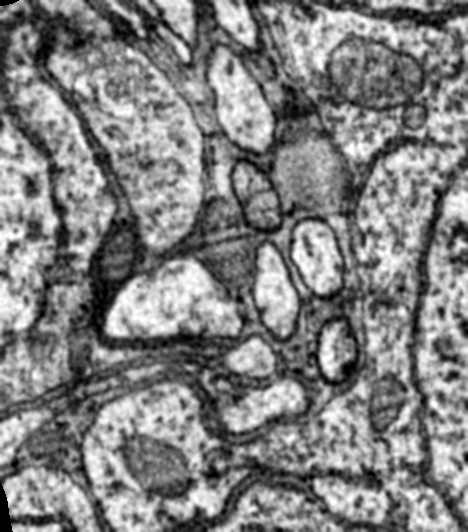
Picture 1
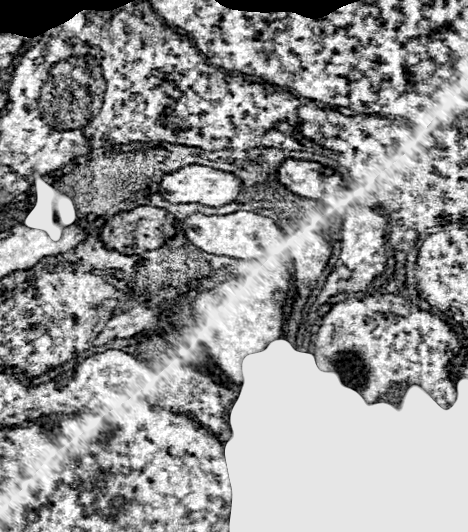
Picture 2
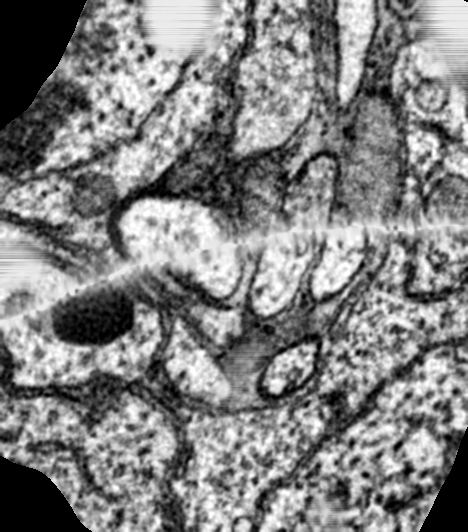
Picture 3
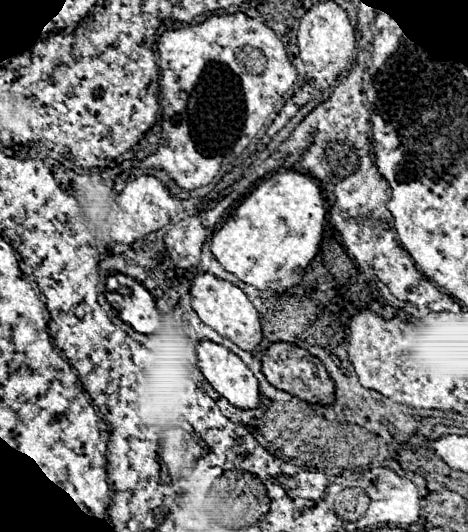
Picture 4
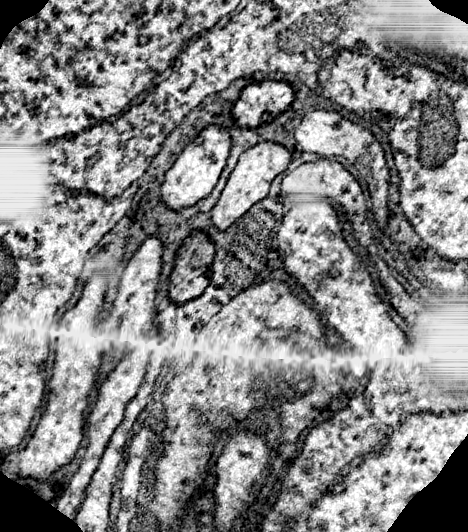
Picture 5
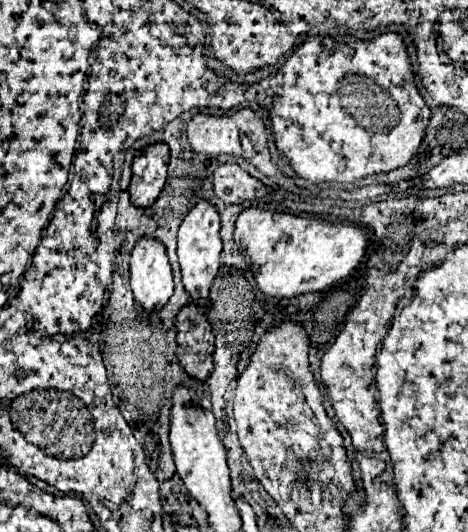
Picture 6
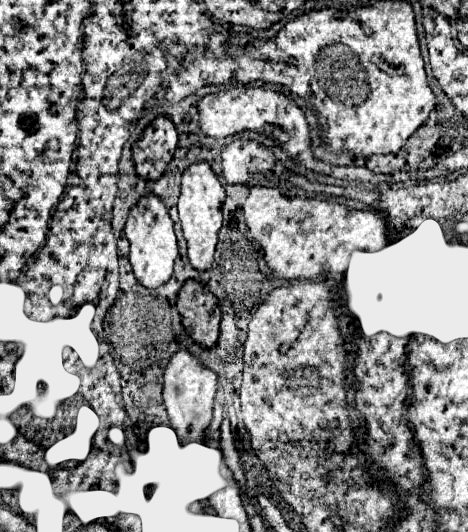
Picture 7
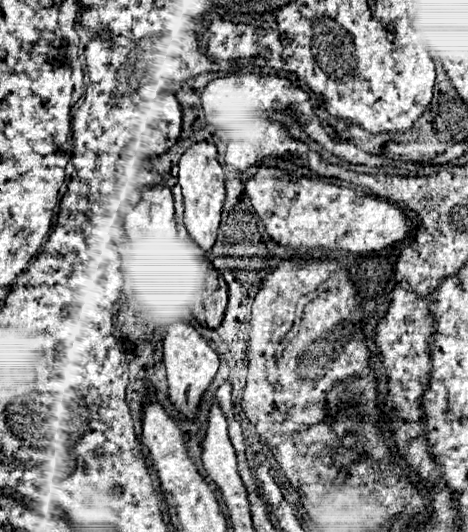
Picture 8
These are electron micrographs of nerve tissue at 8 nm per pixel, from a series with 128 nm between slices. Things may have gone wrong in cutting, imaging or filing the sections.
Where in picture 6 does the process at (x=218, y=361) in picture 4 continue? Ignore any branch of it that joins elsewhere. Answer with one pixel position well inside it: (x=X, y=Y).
(x=152, y=279)

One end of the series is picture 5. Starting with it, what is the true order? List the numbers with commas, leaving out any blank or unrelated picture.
5, 8, 7, 1, 6, 2, 3, 4

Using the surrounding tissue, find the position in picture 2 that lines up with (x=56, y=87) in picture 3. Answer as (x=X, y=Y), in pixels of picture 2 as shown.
(x=163, y=499)

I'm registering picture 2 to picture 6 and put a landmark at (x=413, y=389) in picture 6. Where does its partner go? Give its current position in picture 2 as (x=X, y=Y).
(x=116, y=442)

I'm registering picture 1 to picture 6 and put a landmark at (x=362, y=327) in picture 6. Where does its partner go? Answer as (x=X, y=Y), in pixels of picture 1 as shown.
(x=95, y=236)

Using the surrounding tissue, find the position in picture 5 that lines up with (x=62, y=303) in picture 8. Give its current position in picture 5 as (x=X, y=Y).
(x=73, y=183)

